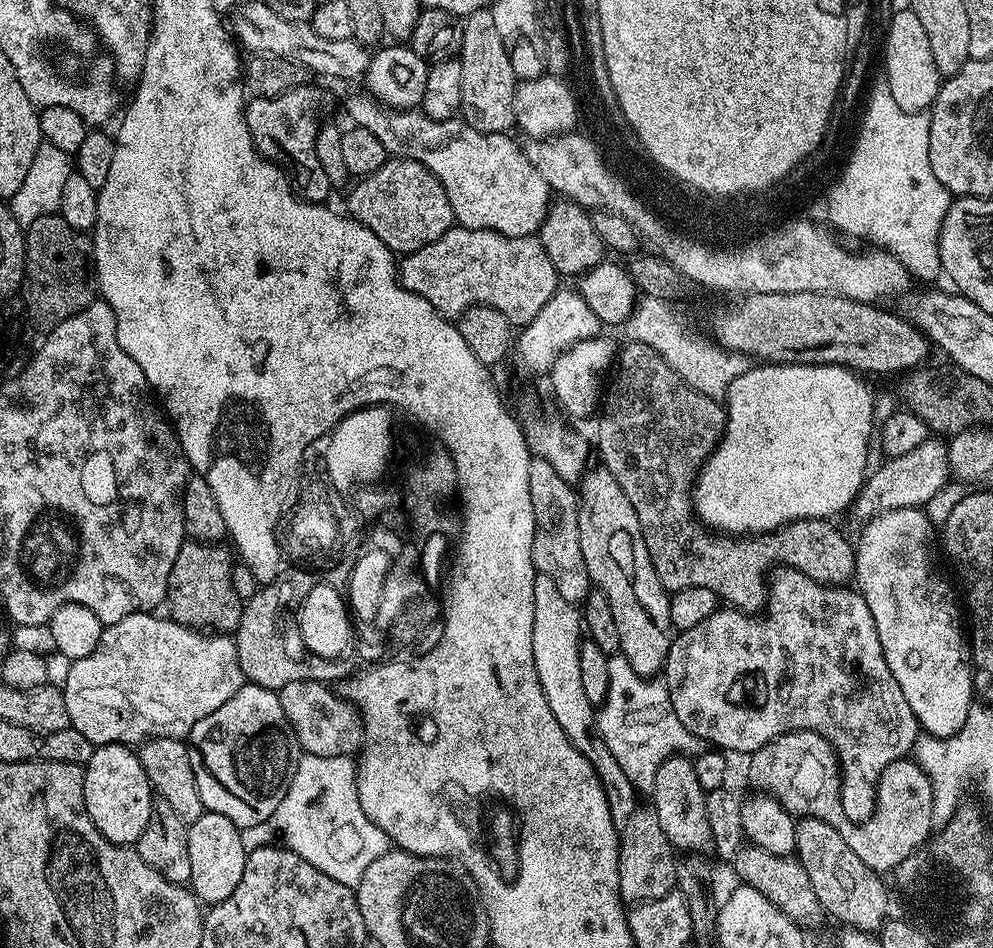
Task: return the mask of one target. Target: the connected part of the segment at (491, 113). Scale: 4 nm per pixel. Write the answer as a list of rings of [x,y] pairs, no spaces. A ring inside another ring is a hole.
[[[487,9],[485,10],[480,10],[472,13],[469,15],[466,19],[465,22],[463,23],[464,25],[464,30],[463,30],[463,40],[462,40],[462,46],[460,47],[460,54],[459,54],[459,62],[460,65],[462,66],[462,102],[460,103],[461,107],[461,117],[465,118],[466,122],[468,125],[474,127],[471,129],[474,130],[483,130],[485,133],[488,134],[498,134],[501,133],[503,130],[508,130],[504,128],[508,127],[513,127],[515,125],[515,105],[516,105],[516,94],[518,91],[518,81],[516,78],[516,75],[514,74],[514,68],[513,68],[513,63],[510,62],[508,50],[505,46],[505,44],[502,42],[502,36],[500,33],[498,33],[498,28],[497,24],[494,22],[494,18],[492,16],[491,11],[488,11]]]

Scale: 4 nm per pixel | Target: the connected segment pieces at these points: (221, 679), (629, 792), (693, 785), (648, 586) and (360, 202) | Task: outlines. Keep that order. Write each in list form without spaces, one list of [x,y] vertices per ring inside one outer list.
[[[139,612],[138,614],[130,614],[130,618],[122,618],[122,622],[114,622],[107,625],[103,629],[101,637],[98,638],[93,652],[86,654],[85,657],[73,660],[70,666],[70,674],[66,674],[66,682],[62,686],[62,691],[66,698],[66,711],[70,714],[70,727],[78,730],[78,734],[83,734],[84,737],[90,738],[93,746],[101,744],[136,746],[143,741],[157,740],[158,738],[184,740],[191,737],[194,726],[198,726],[198,722],[202,722],[202,718],[206,718],[206,714],[214,714],[214,710],[218,710],[218,706],[222,706],[222,702],[226,702],[226,698],[233,696],[246,683],[244,675],[237,666],[236,645],[231,635],[216,634],[216,637],[208,638],[199,636],[198,633],[191,632],[190,629],[183,628],[182,625],[176,623],[175,619],[162,621],[152,617],[150,612]]]
[[[537,572],[534,578],[534,666],[538,670],[538,680],[542,682],[546,700],[550,702],[550,710],[554,710],[558,724],[600,777],[612,819],[622,824],[638,806],[638,793],[606,746],[600,733],[597,709],[590,698],[586,698],[586,690],[582,690],[582,669],[578,666],[582,643],[580,632],[582,636],[581,609],[562,598],[558,586],[554,586],[554,578]]]
[[[673,758],[658,770],[654,786],[650,789],[651,805],[658,814],[658,822],[662,822],[662,830],[666,830],[666,838],[673,849],[696,854],[699,848],[709,847],[712,839],[710,822],[706,818],[705,793],[698,786],[698,777],[694,774],[692,760]]]
[[[603,470],[597,472],[590,480],[583,481],[584,490],[580,495],[578,538],[582,542],[582,558],[586,558],[586,570],[593,585],[605,595],[609,604],[618,632],[619,655],[625,656],[636,677],[652,676],[655,672],[657,675],[668,662],[668,651],[674,639],[668,622],[670,596],[664,591],[662,582],[658,582],[658,574],[650,562],[650,554],[642,538],[642,526],[638,526],[638,514],[634,514],[630,498],[626,498],[626,494],[622,494],[622,486],[614,482],[614,474]]]
[[[389,158],[374,174],[363,177],[360,184],[353,190],[348,198],[347,211],[356,220],[360,220],[382,238],[382,242],[394,254],[407,254],[414,250],[422,250],[422,246],[430,246],[442,234],[446,234],[448,228],[453,227],[454,217],[452,206],[446,196],[446,190],[426,165],[416,158]]]

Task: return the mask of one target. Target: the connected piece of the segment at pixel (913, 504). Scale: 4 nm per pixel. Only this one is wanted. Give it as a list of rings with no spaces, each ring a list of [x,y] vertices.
[[[929,438],[922,446],[910,450],[910,454],[885,459],[885,464],[877,472],[875,469],[860,488],[854,501],[857,514],[871,518],[877,512],[889,512],[891,508],[920,508],[927,500],[934,499],[950,477],[949,445],[940,440],[943,439]]]

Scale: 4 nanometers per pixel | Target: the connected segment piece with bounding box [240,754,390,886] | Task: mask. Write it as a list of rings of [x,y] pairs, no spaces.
[[[301,755],[298,766],[294,770],[294,778],[290,782],[290,790],[286,790],[286,798],[278,802],[278,810],[266,818],[266,822],[258,822],[258,826],[250,826],[240,833],[245,849],[266,848],[280,845],[289,852],[298,854],[298,858],[306,858],[310,866],[318,866],[322,874],[330,874],[338,882],[355,886],[366,866],[374,862],[382,854],[390,850],[390,841],[382,830],[378,830],[370,822],[357,800],[356,768],[352,756],[335,756],[322,758],[321,756]]]

